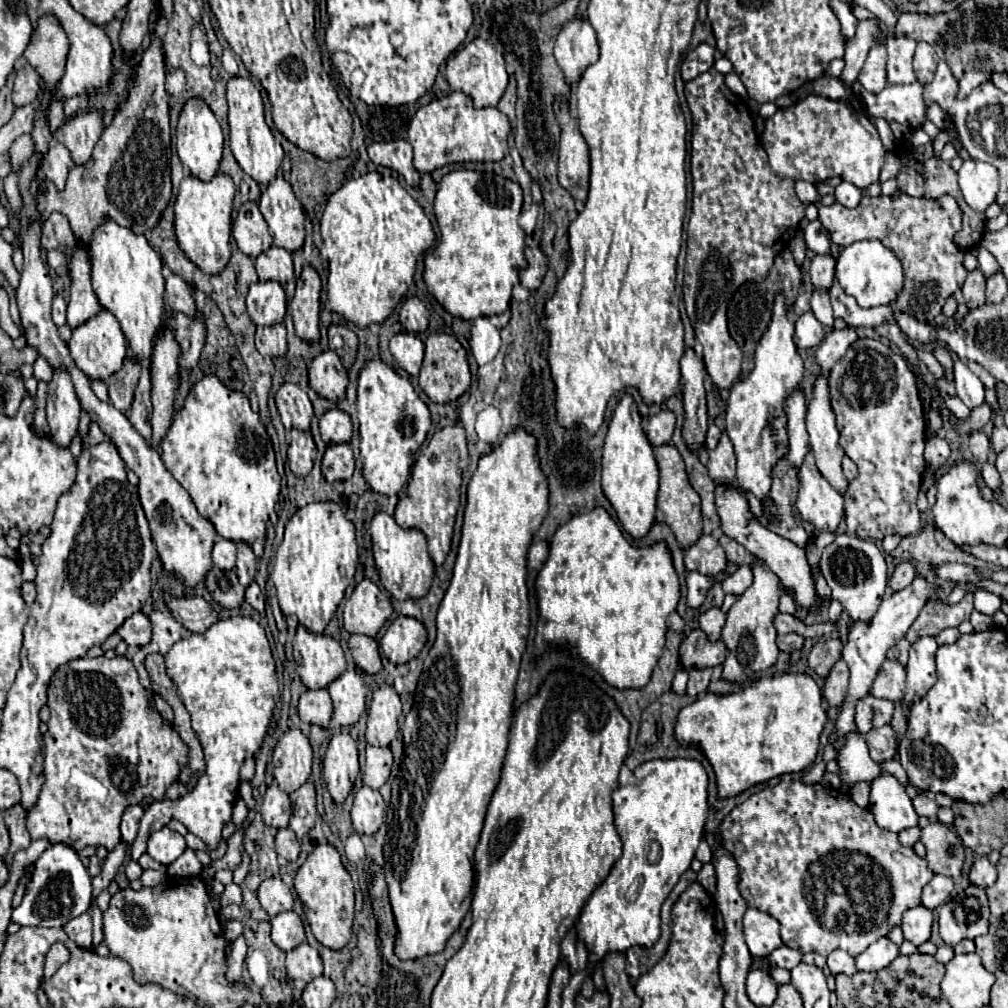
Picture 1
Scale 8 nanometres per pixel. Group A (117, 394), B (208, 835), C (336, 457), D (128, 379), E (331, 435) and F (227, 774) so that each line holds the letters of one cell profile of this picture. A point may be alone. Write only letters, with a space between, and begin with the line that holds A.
A D
B F
C
E

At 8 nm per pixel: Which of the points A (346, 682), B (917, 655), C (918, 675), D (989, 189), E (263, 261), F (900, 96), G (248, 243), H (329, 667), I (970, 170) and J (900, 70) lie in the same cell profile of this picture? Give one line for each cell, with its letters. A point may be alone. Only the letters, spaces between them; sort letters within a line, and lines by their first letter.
A
B C
D I
E
F
G
H
J

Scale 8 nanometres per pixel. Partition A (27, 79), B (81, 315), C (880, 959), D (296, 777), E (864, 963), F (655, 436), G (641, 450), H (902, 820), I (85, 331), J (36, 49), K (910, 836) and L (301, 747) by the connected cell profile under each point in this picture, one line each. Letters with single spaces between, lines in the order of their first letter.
A
B
C E
D L
F
G
H
I
J
K

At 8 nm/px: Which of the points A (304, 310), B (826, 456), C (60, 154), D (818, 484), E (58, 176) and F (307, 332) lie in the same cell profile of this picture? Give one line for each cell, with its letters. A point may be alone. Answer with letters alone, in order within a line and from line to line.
A F
B
C E
D

